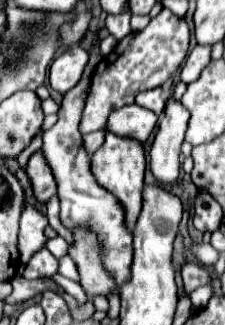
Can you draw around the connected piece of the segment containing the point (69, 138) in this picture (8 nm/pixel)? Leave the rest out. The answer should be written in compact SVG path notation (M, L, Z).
M98 40L92 44L92 50L88 54L88 64L82 72L82 78L78 82L76 88L68 90L62 98L60 110L58 110L58 122L42 132L42 156L48 162L56 186L58 186L58 198L60 198L60 222L64 228L74 230L74 228L84 228L96 234L98 238L98 246L100 246L100 256L104 262L104 268L108 270L108 274L114 278L116 286L122 286L130 280L130 264L132 264L132 232L126 226L124 220L124 208L122 204L106 190L102 188L92 170L90 170L90 156L84 150L84 142L82 142L82 134L78 130L80 118L82 118L82 110L86 104L86 98L90 94L90 82L92 82L92 72L96 68L96 64L100 62L100 48L98 48Z

